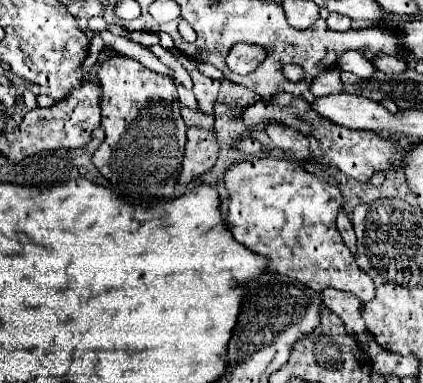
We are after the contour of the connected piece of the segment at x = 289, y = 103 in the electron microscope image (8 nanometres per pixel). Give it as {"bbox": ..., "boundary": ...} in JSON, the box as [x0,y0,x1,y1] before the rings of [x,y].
{"bbox":[241,93,401,183],"boundary":[[[289,93],[275,97],[273,103],[267,101],[259,101],[251,107],[245,109],[243,117],[241,117],[243,125],[247,131],[253,131],[257,125],[267,125],[269,121],[281,121],[281,125],[293,125],[295,129],[301,129],[301,133],[309,139],[315,139],[321,147],[321,155],[325,159],[325,163],[335,165],[341,173],[365,183],[371,179],[373,173],[377,171],[387,171],[391,167],[401,167],[401,149],[397,149],[397,145],[393,145],[391,141],[385,141],[383,137],[369,133],[369,131],[349,131],[349,129],[341,129],[341,125],[333,125],[321,117],[317,117],[317,113],[313,113],[313,109],[309,109],[309,103],[303,101],[301,97],[293,97]]]}

